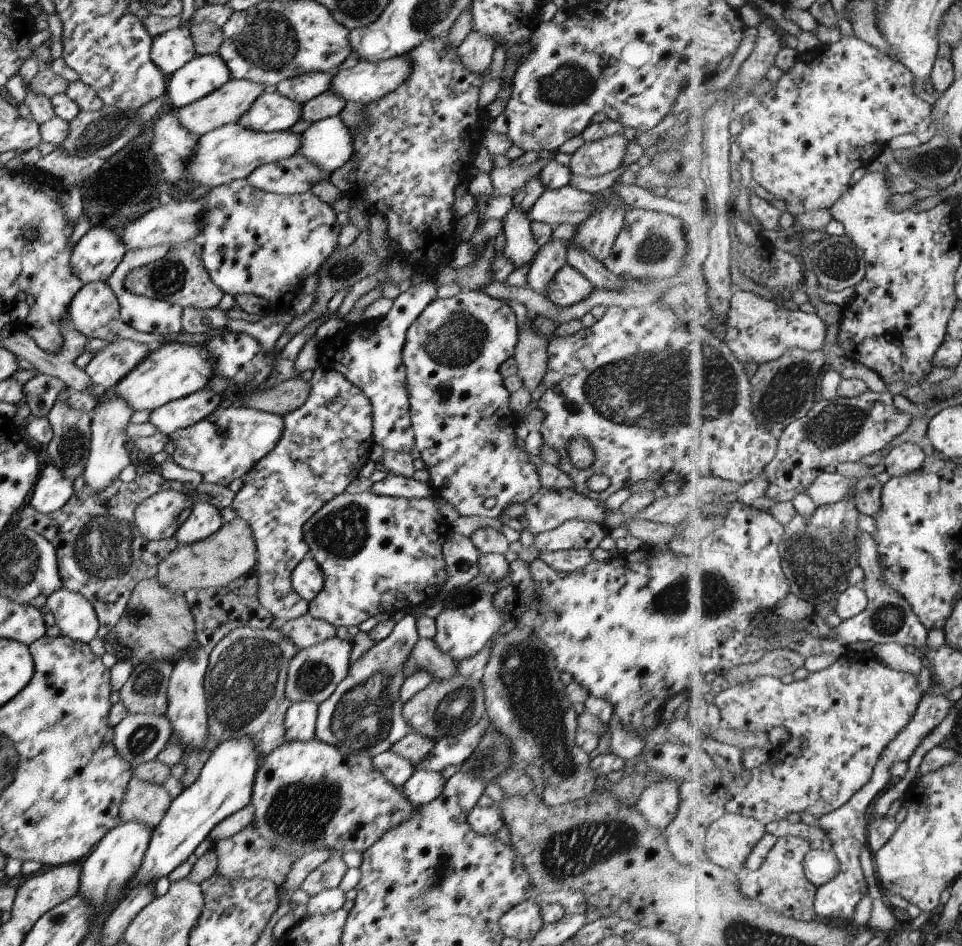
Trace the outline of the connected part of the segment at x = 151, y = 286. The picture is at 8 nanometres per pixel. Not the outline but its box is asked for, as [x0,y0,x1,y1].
[123,239,225,310]

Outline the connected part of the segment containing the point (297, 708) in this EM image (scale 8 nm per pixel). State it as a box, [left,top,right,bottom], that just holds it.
[284,701,317,741]

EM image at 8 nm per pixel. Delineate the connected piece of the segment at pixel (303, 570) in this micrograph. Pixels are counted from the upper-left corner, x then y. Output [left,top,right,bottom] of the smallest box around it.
[289,551,323,603]

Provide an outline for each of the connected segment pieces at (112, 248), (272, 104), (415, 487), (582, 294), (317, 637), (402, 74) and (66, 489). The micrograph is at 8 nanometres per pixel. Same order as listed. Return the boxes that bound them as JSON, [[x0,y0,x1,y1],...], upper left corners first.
[[69,226,125,285],[237,89,301,131],[369,475,433,499],[543,265,593,307],[277,613,336,651],[329,55,411,103],[28,465,73,514]]

